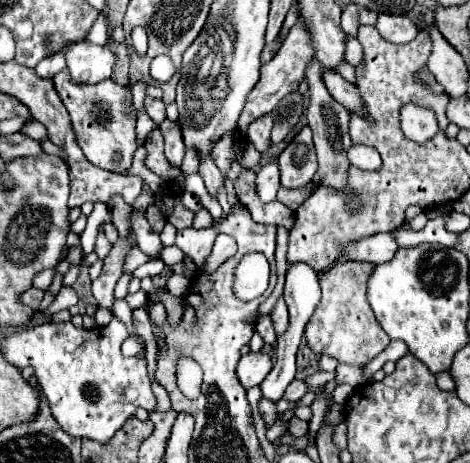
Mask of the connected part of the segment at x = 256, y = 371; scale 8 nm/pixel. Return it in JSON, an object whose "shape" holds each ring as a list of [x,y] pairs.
{"shape":[[[269,350],[249,352],[249,354],[241,356],[239,366],[237,366],[237,376],[245,388],[253,388],[265,380],[265,376],[271,372],[271,368],[273,368],[273,358],[271,358]]]}

